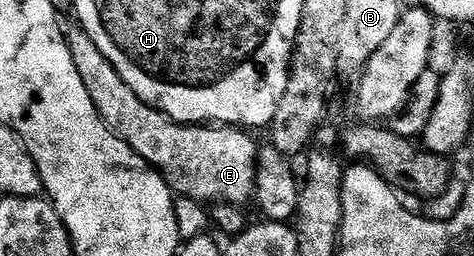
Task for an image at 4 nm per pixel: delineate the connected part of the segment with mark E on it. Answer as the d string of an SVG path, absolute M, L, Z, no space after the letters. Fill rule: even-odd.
M85 30L69 31L68 41L76 72L80 72L80 80L84 80L84 88L88 88L88 96L92 96L92 104L106 121L106 127L154 167L175 195L194 198L203 204L240 207L255 197L260 146L254 143L250 135L253 133L237 126L173 122L161 110L153 110L147 102L139 100Z

